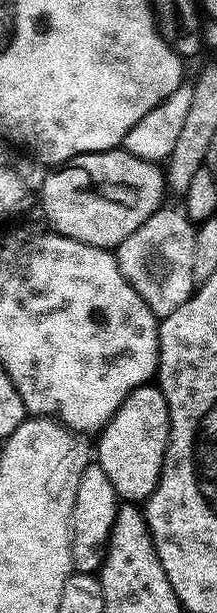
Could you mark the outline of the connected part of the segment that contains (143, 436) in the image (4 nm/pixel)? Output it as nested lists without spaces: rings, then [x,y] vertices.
[[[156,385],[137,387],[124,401],[124,405],[120,405],[120,409],[116,409],[116,413],[107,421],[97,439],[96,462],[104,469],[104,473],[108,473],[108,481],[112,481],[112,489],[116,489],[119,500],[138,505],[149,499],[150,494],[154,492],[160,481],[166,446],[170,440],[168,401],[164,401],[162,390]]]

